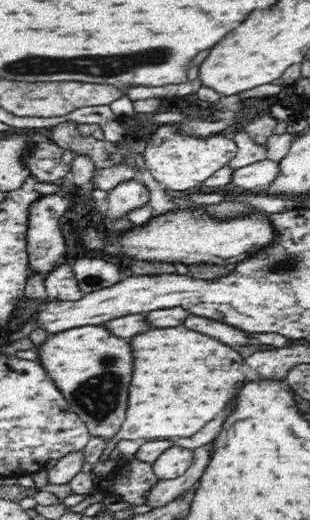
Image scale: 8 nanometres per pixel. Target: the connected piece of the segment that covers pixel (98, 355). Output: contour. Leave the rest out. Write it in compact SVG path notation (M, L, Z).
M87 325L48 337L38 353L40 363L60 387L70 410L80 416L91 435L108 440L116 435L126 417L128 387L134 367L130 339L112 335L105 325Z

